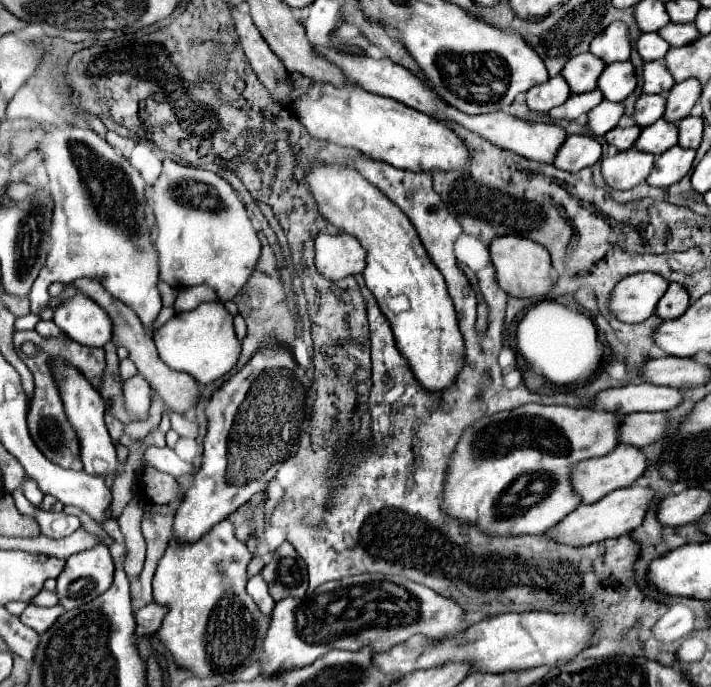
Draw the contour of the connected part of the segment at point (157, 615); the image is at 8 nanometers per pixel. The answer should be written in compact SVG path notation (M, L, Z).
M149 603L147 607L139 609L139 611L135 613L135 621L137 621L135 635L137 635L137 637L153 635L153 633L159 629L165 613L167 613L167 609L161 607L161 605L157 605L157 603Z

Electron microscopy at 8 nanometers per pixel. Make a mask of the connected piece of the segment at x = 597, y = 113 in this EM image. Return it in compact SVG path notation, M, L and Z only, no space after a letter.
M605 99L595 109L589 111L587 125L591 127L591 131L595 135L605 135L607 131L611 131L619 123L623 113L625 113L625 105L623 103L611 103L611 101Z

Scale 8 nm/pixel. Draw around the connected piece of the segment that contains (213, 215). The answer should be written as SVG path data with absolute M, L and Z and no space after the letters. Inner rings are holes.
M171 159L163 161L163 173L149 189L159 237L159 277L171 287L209 285L217 291L221 303L233 301L239 289L251 277L255 261L259 261L261 241L237 199L233 187L219 175L177 165Z

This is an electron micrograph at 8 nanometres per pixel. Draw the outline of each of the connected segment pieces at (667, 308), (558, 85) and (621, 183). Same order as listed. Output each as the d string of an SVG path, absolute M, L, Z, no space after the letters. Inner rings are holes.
M671 283L667 293L661 297L657 305L657 315L661 319L677 319L687 311L687 307L689 307L689 295L685 287L679 283Z
M555 75L551 79L547 79L543 85L531 87L525 95L525 101L527 101L529 109L551 111L553 107L565 103L569 95L571 95L571 91L569 91L569 85L563 79L563 75Z
M639 149L619 151L603 159L601 163L603 179L611 189L631 189L649 177L653 161L655 155Z

